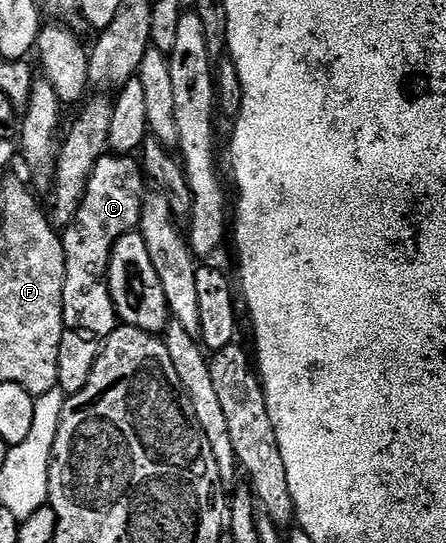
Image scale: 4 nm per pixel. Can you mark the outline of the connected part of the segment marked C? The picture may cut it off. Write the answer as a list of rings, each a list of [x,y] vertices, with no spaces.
[[[135,156],[101,157],[90,175],[76,218],[63,230],[66,287],[64,334],[58,355],[58,388],[65,395],[77,393],[86,387],[104,340],[118,328],[116,308],[108,286],[108,268],[114,243],[139,226],[146,196],[144,183],[146,187],[146,176],[141,162]]]

